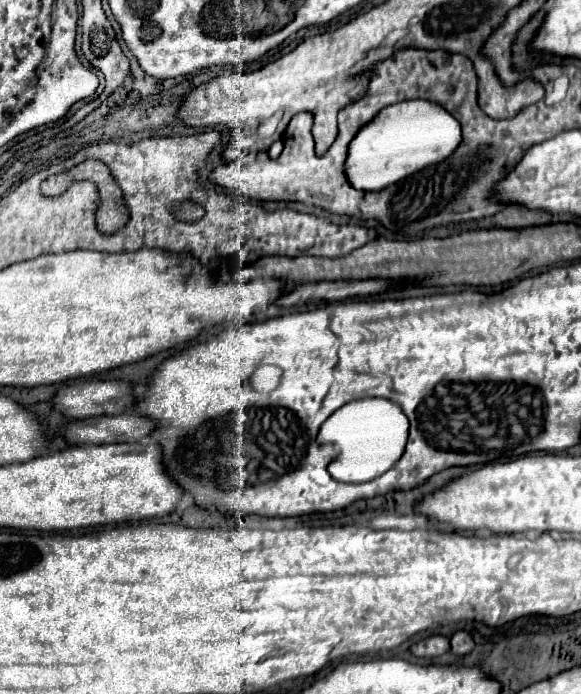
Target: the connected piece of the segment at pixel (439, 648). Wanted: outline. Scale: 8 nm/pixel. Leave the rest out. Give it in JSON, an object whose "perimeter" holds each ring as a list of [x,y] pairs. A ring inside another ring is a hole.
{"perimeter":[[[430,636],[430,638],[424,638],[422,642],[414,644],[410,650],[418,658],[436,658],[450,650],[450,640],[444,636]]]}

